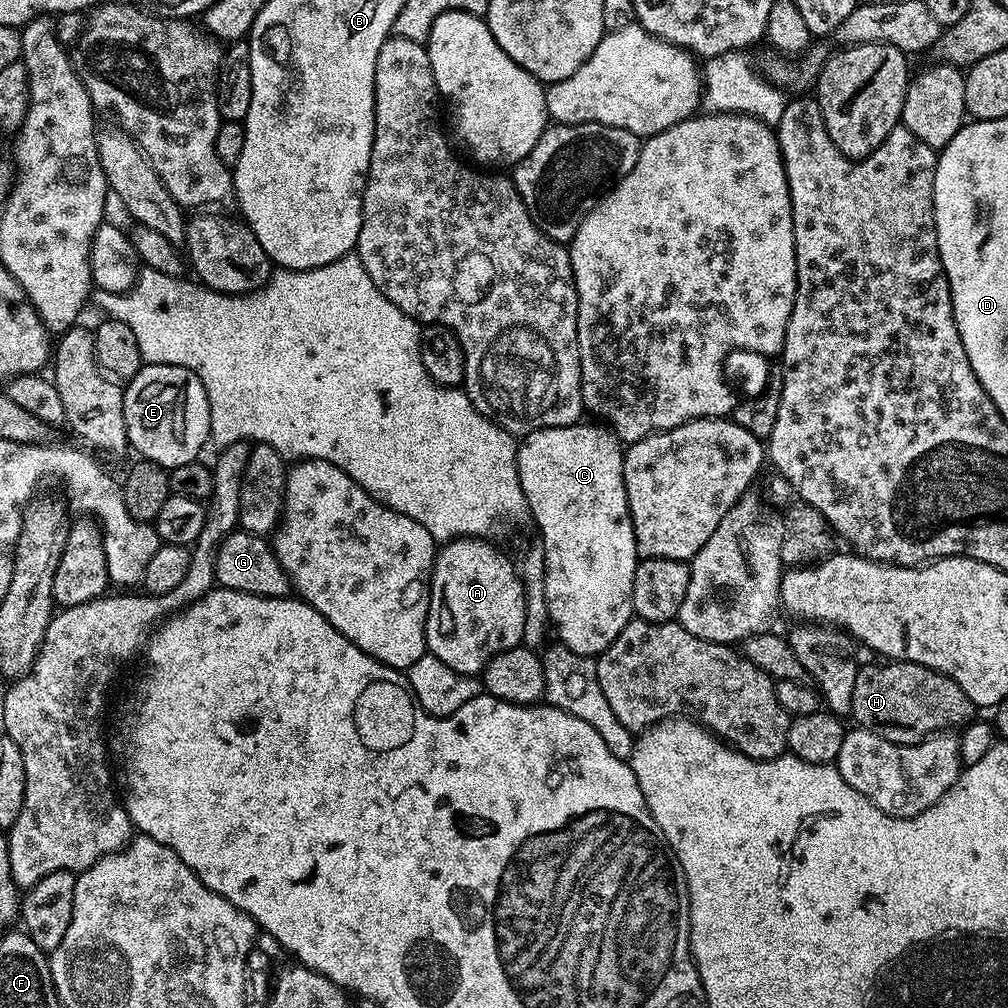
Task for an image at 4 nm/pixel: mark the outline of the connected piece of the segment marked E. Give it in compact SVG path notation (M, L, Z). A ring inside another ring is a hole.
M144 364L133 380L127 381L124 388L124 417L126 418L126 434L131 451L138 453L143 459L160 464L165 470L178 466L186 466L197 459L196 456L209 443L210 402L198 374L186 370L182 366L169 364Z

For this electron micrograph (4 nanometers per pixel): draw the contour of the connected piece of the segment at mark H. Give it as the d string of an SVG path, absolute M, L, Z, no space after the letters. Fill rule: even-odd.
M876 662L880 664L868 664L859 669L856 674L856 681L854 682L854 698L852 699L852 710L850 713L851 719L856 719L855 723L859 727L870 730L874 734L878 734L882 738L886 738L890 742L895 744L916 744L920 740L926 740L929 736L935 736L937 734L943 733L945 730L956 730L952 728L959 729L961 726L967 725L969 721L973 719L972 711L974 711L974 705L971 700L961 690L958 685L949 678L945 676L943 672L935 672L932 668L927 668L921 664L910 664L907 662Z

